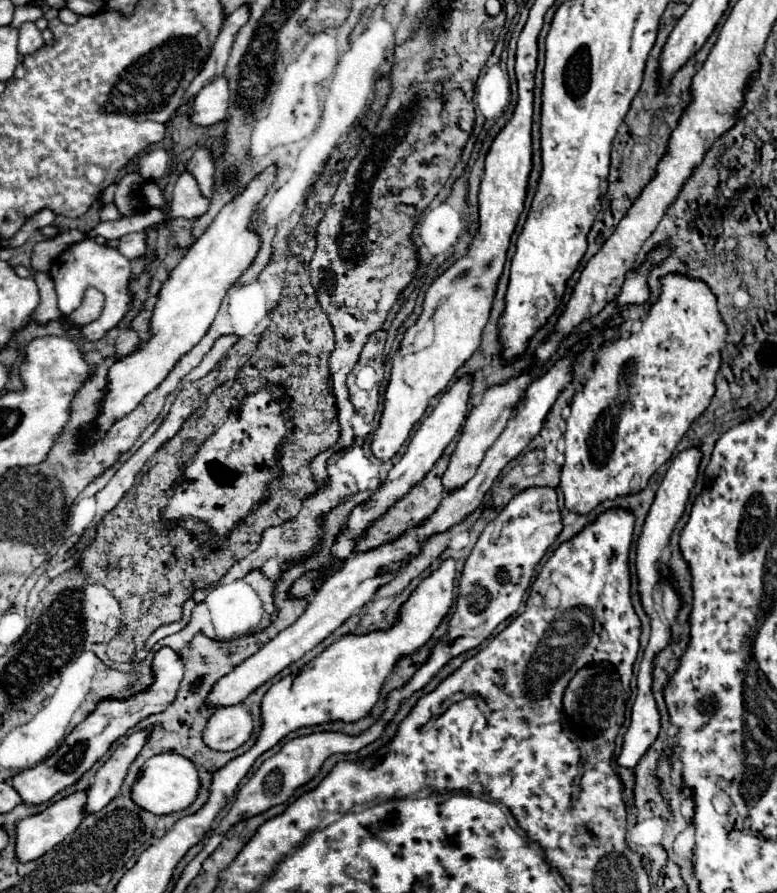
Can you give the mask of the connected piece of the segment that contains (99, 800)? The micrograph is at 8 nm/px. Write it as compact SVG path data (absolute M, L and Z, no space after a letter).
M153 726L137 730L131 736L127 736L125 742L117 746L117 750L111 754L111 758L97 770L95 782L91 784L89 794L87 794L87 804L85 804L87 814L101 810L115 798L131 762L147 744L147 740L151 738L151 732L153 732Z

